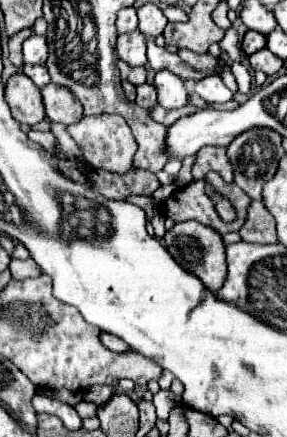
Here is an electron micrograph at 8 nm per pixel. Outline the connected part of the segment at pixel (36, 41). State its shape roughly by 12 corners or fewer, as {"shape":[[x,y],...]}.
{"shape":[[32,34],[24,42],[24,62],[44,64],[46,38]]}

